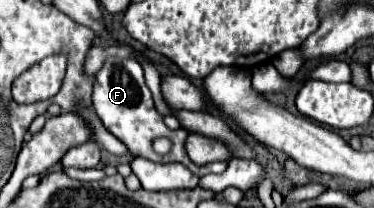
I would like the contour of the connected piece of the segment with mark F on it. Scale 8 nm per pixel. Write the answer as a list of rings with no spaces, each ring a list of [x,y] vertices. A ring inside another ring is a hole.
[[[108,57],[102,65],[102,69],[94,75],[94,85],[92,85],[92,107],[96,111],[96,115],[100,117],[100,121],[104,123],[104,127],[118,137],[128,151],[134,157],[144,157],[156,163],[172,163],[178,161],[182,165],[186,165],[192,173],[196,173],[198,177],[204,177],[208,173],[222,173],[228,165],[226,161],[214,161],[214,163],[206,163],[206,165],[194,165],[190,161],[190,157],[186,155],[184,149],[184,139],[186,139],[186,129],[178,129],[178,131],[170,131],[164,121],[162,115],[156,111],[154,107],[154,99],[150,89],[144,83],[144,71],[140,67],[138,61],[134,59],[120,59],[120,57]],[[158,137],[168,137],[172,141],[172,149],[166,155],[158,155],[152,147],[154,139]]]

